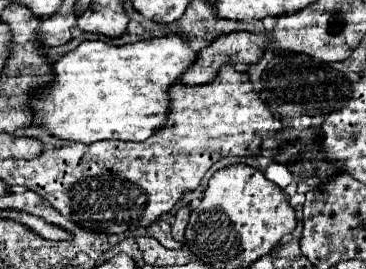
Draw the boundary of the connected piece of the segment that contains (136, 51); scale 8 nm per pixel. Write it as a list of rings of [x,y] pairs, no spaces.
[[[177,34],[125,46],[85,40],[53,62],[53,80],[31,94],[33,124],[69,142],[93,144],[109,138],[143,142],[165,124],[167,88],[179,80],[195,56],[197,52]]]

